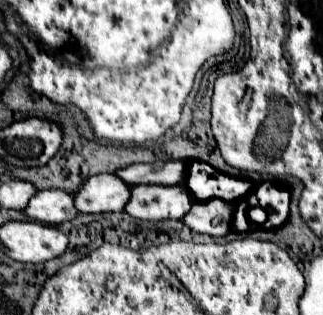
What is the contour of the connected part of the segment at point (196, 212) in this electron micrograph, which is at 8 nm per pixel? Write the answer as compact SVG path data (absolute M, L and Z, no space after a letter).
M209 199L209 201L197 203L197 207L193 207L183 221L197 233L223 237L231 231L233 211L235 211L233 205L227 201Z

